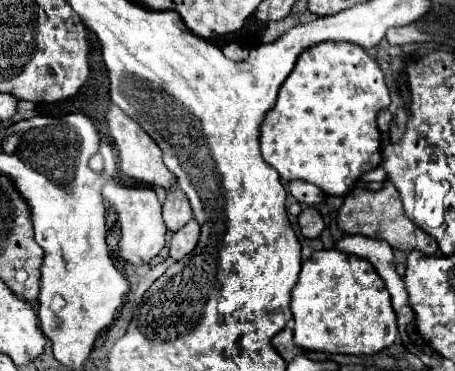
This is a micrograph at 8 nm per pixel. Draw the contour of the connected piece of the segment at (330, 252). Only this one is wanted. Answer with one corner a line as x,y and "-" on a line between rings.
322,249
314,251
308,261
304,261
300,279
292,289
292,313
294,313
294,343
306,351
324,351
324,353
350,353
350,355
374,355
382,349
388,349
396,337
396,315
390,305
390,293
384,287
384,281
376,273
370,261
342,253
340,249

